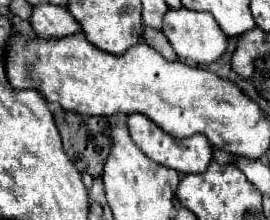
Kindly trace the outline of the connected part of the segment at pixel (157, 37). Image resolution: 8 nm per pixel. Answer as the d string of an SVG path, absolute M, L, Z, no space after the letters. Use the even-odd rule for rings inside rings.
M144 27L144 29L142 29L142 39L146 41L146 45L150 45L152 49L156 49L156 51L158 51L162 57L166 57L168 61L178 59L176 53L174 53L174 49L170 47L170 43L168 43L168 39L164 37L162 31L158 31L158 29L150 29L150 27Z

